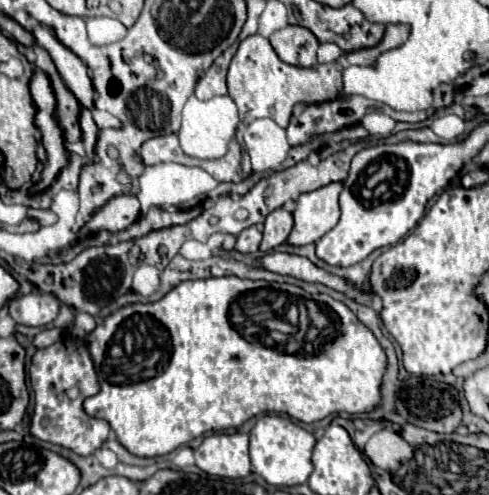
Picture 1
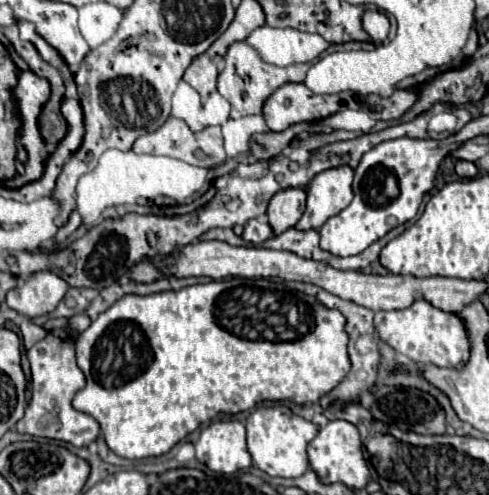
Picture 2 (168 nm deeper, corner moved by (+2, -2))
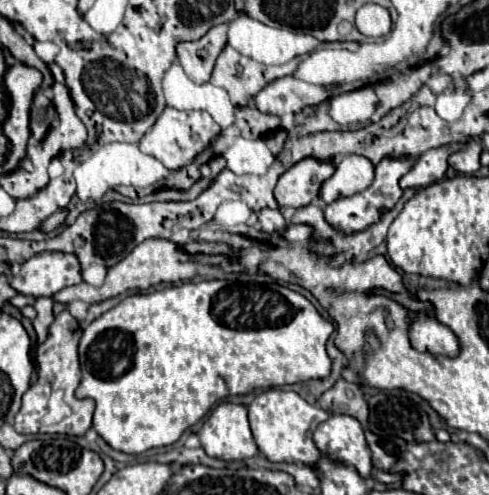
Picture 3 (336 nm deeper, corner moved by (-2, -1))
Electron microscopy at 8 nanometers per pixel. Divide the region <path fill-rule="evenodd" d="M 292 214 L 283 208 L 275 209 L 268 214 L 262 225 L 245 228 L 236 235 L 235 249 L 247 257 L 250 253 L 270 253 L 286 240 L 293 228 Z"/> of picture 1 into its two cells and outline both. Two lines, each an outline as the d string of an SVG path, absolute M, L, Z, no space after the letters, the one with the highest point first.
M283 208L275 209L268 214L265 223L262 224L262 240L259 253L270 253L280 245L286 244L286 240L293 228L292 214Z
M262 225L245 228L236 235L235 249L247 257L250 253L259 253L259 246L262 240Z

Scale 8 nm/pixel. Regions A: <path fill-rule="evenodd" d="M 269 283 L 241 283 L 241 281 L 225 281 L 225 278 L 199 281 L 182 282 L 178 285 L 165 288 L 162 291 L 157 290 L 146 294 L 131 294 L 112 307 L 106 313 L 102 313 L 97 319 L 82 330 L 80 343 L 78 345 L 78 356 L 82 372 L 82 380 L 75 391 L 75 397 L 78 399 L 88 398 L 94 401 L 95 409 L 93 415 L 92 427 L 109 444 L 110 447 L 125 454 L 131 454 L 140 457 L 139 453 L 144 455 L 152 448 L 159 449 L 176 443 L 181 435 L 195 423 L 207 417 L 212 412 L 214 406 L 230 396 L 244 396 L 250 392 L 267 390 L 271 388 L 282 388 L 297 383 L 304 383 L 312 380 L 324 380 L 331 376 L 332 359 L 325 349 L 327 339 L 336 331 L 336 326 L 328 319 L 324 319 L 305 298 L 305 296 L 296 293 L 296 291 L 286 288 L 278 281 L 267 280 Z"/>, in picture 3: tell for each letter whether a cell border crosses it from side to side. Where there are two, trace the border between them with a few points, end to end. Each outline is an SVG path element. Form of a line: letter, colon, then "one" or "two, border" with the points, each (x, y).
A: one

